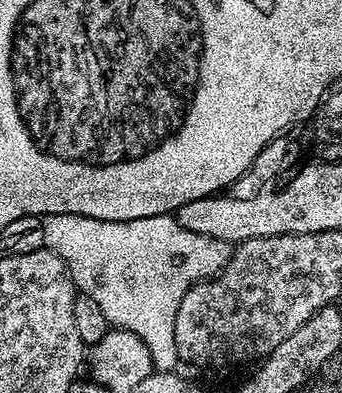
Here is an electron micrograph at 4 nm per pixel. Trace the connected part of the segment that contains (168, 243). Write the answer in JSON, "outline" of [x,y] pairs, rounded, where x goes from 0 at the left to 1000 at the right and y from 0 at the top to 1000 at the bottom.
{"outline":[[[149,542],[126,560],[126,598],[132,631],[190,662],[228,748],[278,761],[327,835],[368,837],[406,852],[442,893],[450,941],[515,941],[523,911],[512,883],[512,791],[523,791],[523,771],[561,725],[643,695],[670,664],[673,616],[547,588],[515,550],[488,542],[380,562],[304,562],[266,557],[254,547]]]}

